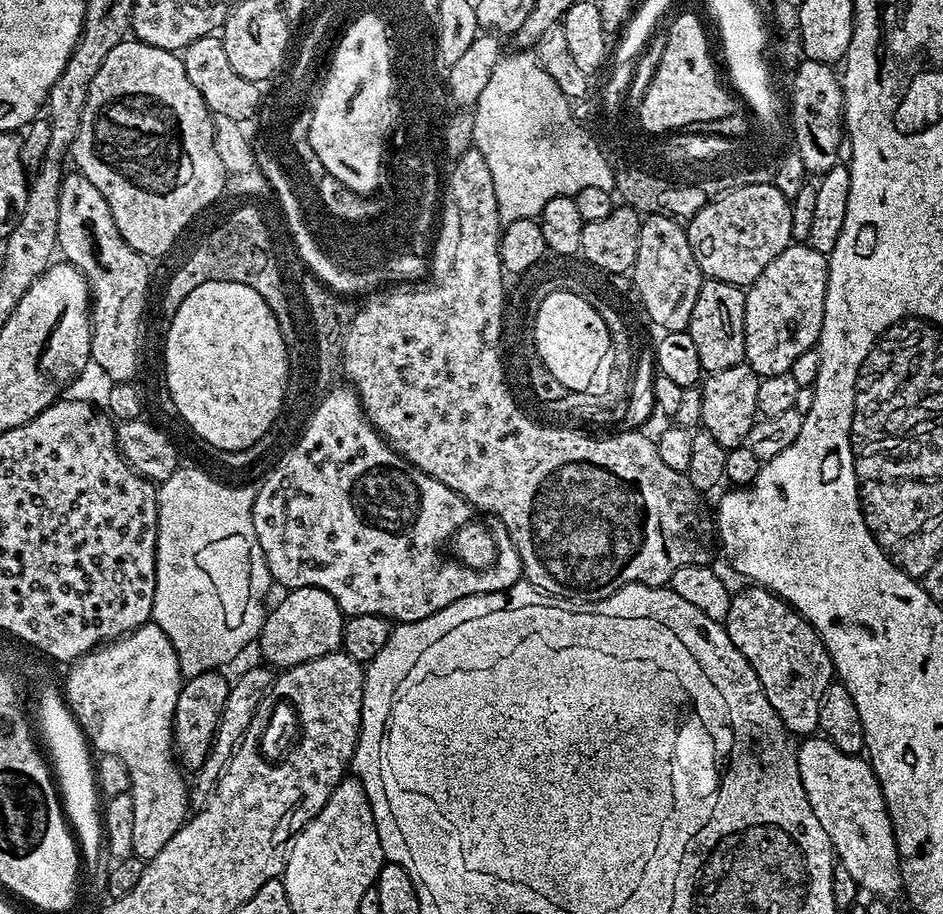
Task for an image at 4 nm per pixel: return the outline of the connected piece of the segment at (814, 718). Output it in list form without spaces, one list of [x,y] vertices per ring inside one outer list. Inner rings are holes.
[[[744,586],[733,595],[728,617],[722,622],[730,642],[750,662],[762,690],[778,718],[796,738],[807,738],[819,729],[820,703],[834,680],[832,659],[807,620],[780,596],[759,586]]]

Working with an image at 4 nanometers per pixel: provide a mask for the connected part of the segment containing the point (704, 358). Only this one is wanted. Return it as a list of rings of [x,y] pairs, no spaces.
[[[705,279],[698,290],[698,302],[694,302],[694,314],[688,323],[690,338],[698,350],[698,362],[705,373],[730,370],[730,366],[745,363],[744,351],[744,298],[743,287],[721,280]]]

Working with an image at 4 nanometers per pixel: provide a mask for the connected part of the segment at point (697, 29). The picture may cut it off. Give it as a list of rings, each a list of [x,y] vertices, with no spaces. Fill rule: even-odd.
[[[684,12],[672,25],[666,29],[666,46],[662,53],[661,62],[658,64],[656,81],[653,81],[652,91],[648,93],[648,99],[644,102],[643,122],[647,128],[653,130],[663,130],[672,125],[685,124],[692,120],[698,126],[712,124],[715,120],[724,120],[732,111],[736,104],[732,101],[733,93],[724,89],[724,84],[720,81],[720,76],[716,73],[716,64],[712,61],[712,48],[708,45],[708,32],[704,29],[704,24],[692,12]]]

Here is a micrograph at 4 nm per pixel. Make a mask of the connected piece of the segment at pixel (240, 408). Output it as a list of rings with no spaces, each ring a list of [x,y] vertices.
[[[202,282],[202,286],[198,286],[198,290],[192,291],[186,297],[186,302],[178,306],[178,310],[167,323],[168,333],[164,336],[164,380],[168,383],[168,396],[172,399],[177,414],[188,423],[189,430],[198,439],[205,440],[212,448],[217,448],[217,453],[246,450],[254,446],[259,439],[273,430],[275,420],[281,419],[289,372],[287,343],[283,340],[282,330],[262,294],[258,294],[258,290],[250,290],[250,286],[242,286],[242,282]]]

